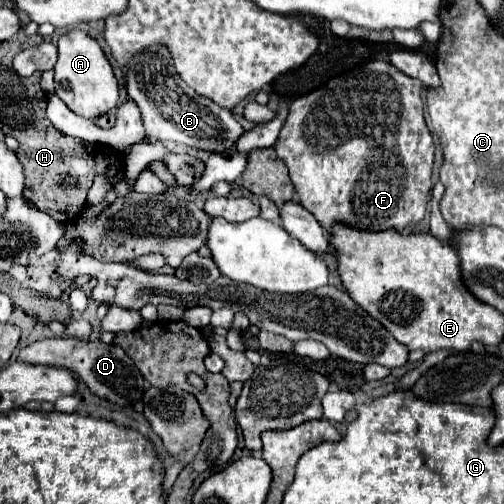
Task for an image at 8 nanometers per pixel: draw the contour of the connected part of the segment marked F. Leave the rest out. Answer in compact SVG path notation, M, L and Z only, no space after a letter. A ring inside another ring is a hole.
M374 59L374 61L368 61L366 65L346 73L346 75L340 75L340 77L334 77L330 79L324 87L308 93L308 95L302 95L298 97L296 101L290 103L290 113L288 113L288 119L278 135L278 141L274 143L274 149L276 149L276 155L286 163L290 175L292 175L292 185L294 185L294 191L298 193L298 201L304 209L308 209L316 219L318 223L328 231L330 225L334 221L344 221L352 227L358 227L358 229L370 229L370 231L378 231L378 229L406 229L408 225L416 225L424 219L426 215L426 203L428 203L428 195L430 195L430 189L432 189L432 181L430 181L430 175L432 175L432 163L434 163L434 141L432 141L432 135L430 131L426 129L426 123L424 123L424 113L422 113L422 83L418 79L410 79L408 75L404 75L402 71L398 71L392 63L388 61L382 61L382 59Z

